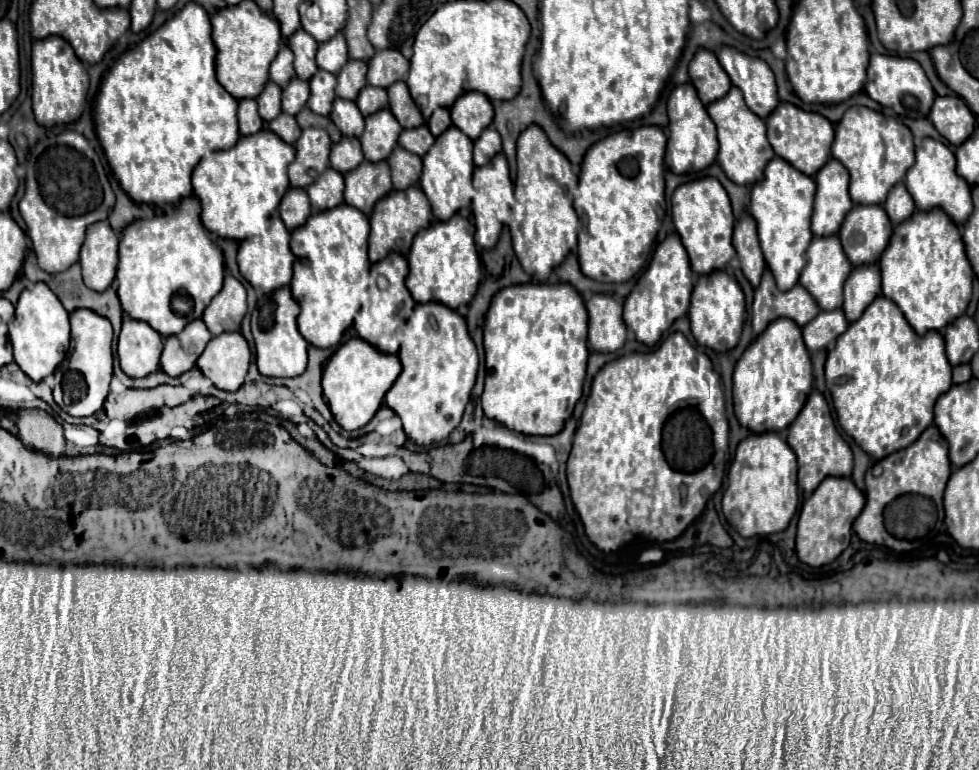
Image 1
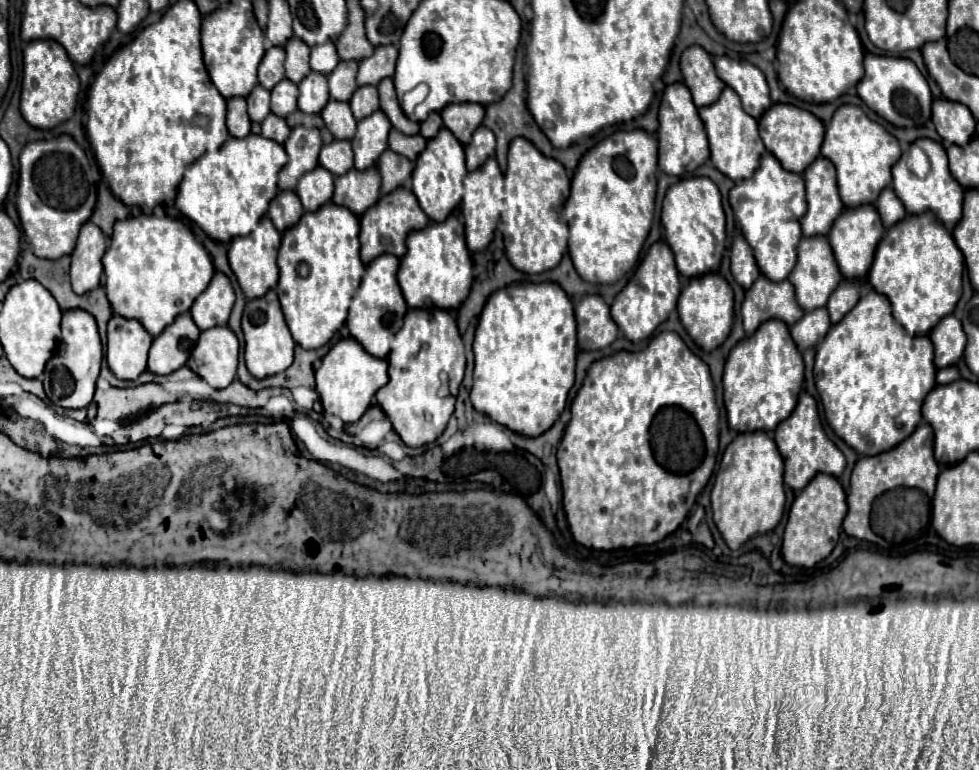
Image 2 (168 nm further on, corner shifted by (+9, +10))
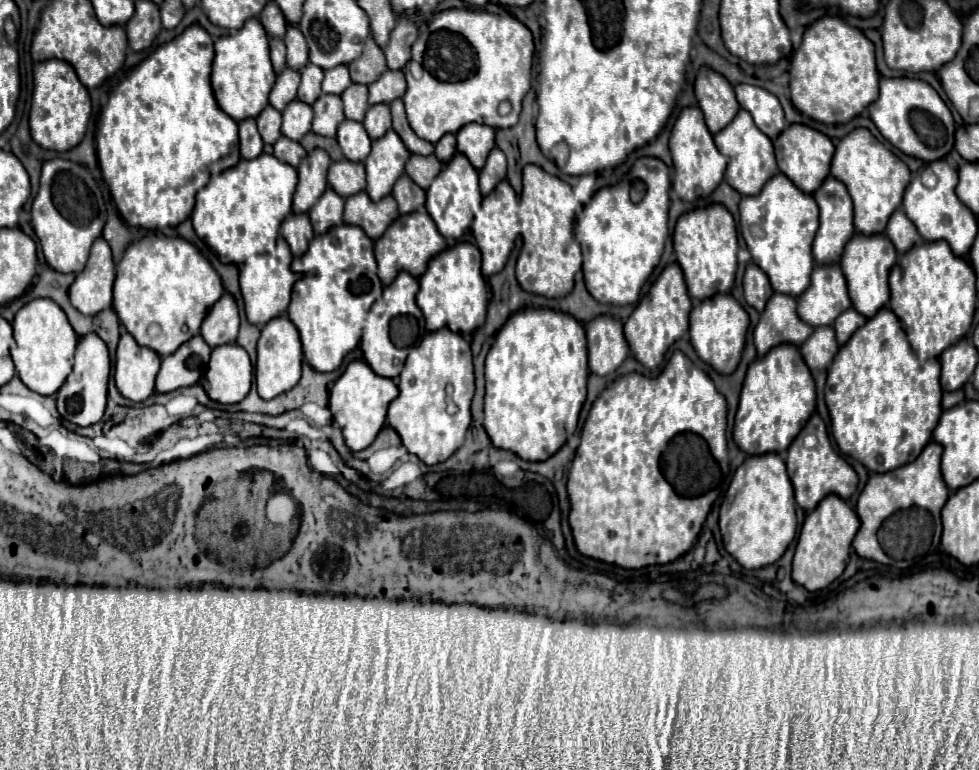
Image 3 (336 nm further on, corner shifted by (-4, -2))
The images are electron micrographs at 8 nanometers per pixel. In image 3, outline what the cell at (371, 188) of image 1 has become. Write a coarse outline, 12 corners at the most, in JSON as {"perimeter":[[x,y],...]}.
{"perimeter":[[366,192],[346,198],[344,224],[372,236],[396,220],[392,196],[372,202]]}

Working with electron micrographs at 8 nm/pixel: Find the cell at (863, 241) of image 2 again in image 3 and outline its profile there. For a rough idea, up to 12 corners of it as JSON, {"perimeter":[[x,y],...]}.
{"perimeter":[[854,234],[840,266],[852,306],[872,318],[890,300],[896,248]]}

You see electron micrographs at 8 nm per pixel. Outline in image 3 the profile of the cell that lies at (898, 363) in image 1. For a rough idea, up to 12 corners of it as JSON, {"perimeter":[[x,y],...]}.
{"perimeter":[[888,308],[826,380],[838,448],[868,472],[922,452],[942,414],[940,362]]}

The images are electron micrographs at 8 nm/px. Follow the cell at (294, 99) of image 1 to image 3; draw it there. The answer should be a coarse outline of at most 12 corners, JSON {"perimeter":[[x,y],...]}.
{"perimeter":[[300,100],[282,112],[282,134],[300,140],[310,132],[312,108]]}

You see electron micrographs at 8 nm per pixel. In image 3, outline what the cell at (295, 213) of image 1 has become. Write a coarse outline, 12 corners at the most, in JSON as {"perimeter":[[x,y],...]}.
{"perimeter":[[290,214],[280,234],[294,256],[302,256],[314,236],[306,214]]}

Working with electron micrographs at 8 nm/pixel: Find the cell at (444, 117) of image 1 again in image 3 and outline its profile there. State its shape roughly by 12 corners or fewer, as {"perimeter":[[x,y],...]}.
{"perimeter":[[454,134],[442,136],[434,154],[446,164],[456,154]]}

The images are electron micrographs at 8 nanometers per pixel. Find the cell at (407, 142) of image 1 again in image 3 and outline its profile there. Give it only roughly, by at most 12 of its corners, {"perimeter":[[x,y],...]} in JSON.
{"perimeter":[[412,154],[406,174],[428,188],[440,172],[442,162],[436,156]]}

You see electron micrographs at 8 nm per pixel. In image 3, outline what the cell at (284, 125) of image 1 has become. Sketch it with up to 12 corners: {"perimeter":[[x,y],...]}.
{"perimeter":[[282,136],[274,144],[274,156],[294,168],[306,150]]}

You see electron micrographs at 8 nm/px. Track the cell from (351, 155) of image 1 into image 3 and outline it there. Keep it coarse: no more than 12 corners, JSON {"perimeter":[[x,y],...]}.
{"perimeter":[[332,162],[328,184],[342,198],[366,186],[364,164]]}

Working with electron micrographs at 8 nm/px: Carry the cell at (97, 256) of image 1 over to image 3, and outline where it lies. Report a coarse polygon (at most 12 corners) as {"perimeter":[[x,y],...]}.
{"perimeter":[[96,238],[86,268],[68,294],[72,306],[94,316],[112,306],[114,262]]}

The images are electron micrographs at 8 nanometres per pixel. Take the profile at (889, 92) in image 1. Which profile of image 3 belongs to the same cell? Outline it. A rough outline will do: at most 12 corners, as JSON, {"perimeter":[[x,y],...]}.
{"perimeter":[[882,78],[868,112],[906,156],[942,160],[956,122],[922,80]]}

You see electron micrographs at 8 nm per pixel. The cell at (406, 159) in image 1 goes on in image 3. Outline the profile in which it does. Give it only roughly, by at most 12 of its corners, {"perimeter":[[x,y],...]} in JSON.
{"perimeter":[[406,174],[394,184],[400,214],[426,202],[426,192]]}

